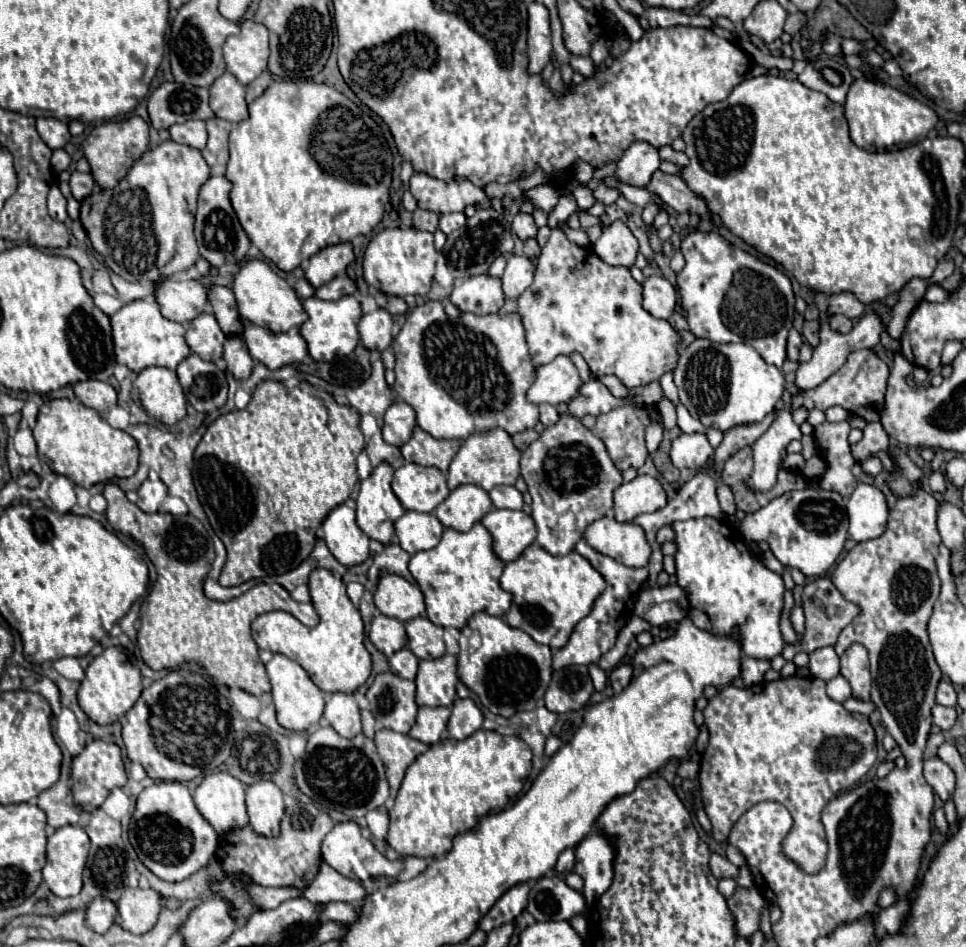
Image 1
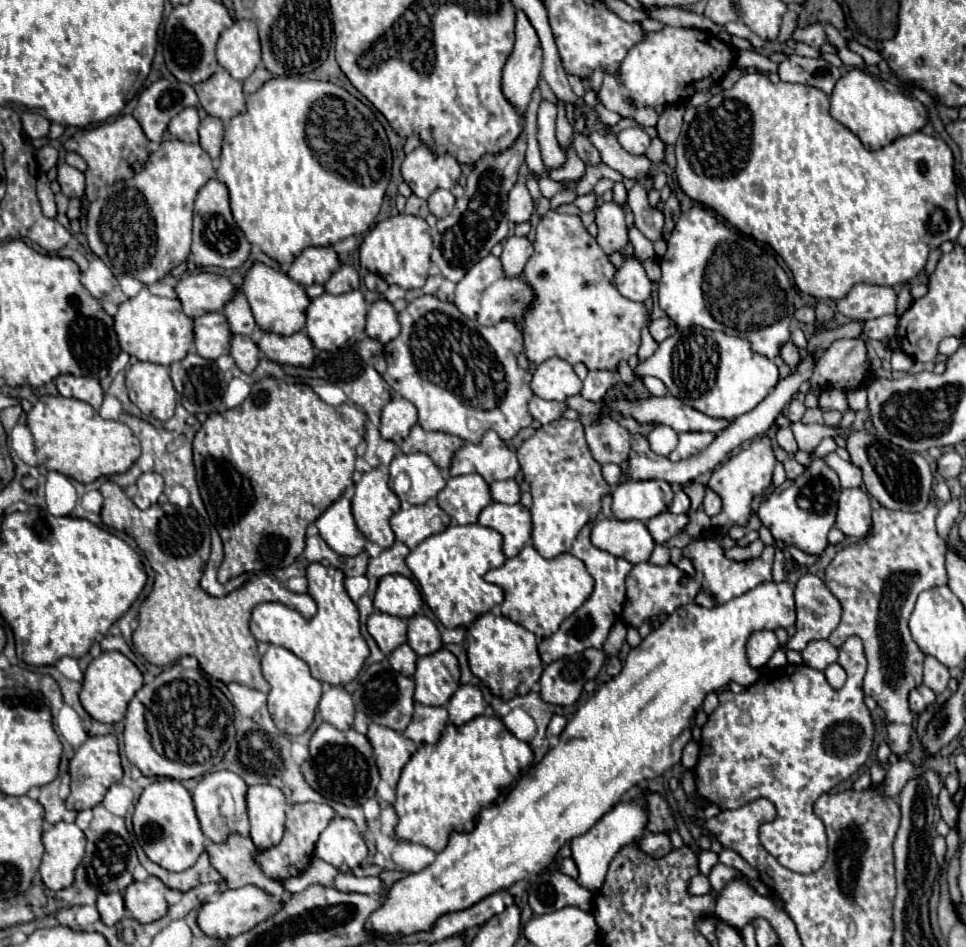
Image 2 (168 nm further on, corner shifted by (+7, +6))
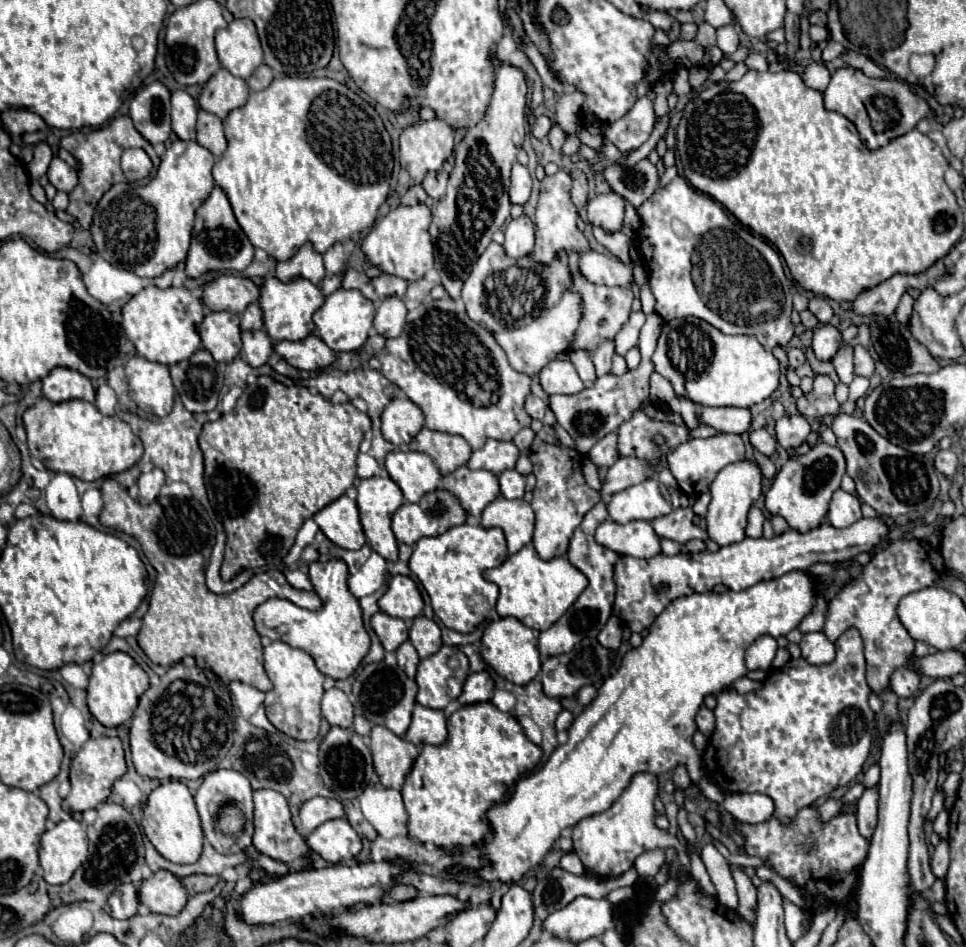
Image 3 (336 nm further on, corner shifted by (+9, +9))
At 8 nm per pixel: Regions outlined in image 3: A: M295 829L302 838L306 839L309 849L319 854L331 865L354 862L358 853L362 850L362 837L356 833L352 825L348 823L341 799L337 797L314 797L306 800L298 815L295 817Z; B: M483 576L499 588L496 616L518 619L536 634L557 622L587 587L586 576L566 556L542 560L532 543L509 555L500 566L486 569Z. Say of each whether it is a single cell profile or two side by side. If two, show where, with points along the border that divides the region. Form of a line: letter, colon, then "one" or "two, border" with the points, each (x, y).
A: two, border (344, 817), (323, 821), (306, 839)
B: one

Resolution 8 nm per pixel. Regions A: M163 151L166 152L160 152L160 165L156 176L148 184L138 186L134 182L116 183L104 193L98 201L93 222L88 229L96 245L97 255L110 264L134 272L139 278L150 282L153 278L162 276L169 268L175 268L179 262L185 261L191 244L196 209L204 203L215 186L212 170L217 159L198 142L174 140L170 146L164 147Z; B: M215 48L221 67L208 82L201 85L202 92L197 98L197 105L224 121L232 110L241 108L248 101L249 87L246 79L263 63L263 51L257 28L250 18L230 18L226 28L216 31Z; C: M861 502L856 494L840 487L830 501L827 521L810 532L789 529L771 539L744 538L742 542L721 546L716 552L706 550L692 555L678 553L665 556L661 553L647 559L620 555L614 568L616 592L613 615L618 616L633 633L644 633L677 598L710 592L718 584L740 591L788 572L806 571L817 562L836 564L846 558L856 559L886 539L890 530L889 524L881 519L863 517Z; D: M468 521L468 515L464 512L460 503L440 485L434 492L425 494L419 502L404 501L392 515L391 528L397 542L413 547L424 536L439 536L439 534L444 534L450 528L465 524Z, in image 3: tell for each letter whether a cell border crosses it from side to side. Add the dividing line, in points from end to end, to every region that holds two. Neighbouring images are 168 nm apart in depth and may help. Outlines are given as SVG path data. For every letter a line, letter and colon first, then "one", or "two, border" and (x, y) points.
A: one
B: two, border (221, 67), (223, 66), (232, 74), (245, 79)
C: two, border (862, 517), (846, 527), (840, 528), (826, 522)
D: one

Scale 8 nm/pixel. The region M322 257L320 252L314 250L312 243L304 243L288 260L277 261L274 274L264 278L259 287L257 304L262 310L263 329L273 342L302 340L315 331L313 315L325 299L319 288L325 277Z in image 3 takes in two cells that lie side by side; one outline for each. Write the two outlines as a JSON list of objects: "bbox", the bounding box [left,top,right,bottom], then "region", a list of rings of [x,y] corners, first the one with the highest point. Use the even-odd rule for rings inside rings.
[{"bbox":[274,243,325,284],"region":[[[304,243],[286,261],[277,261],[274,264],[274,275],[282,282],[290,282],[300,277],[309,280],[312,284],[321,284],[325,277],[324,260],[322,254],[316,252],[312,243]]]},{"bbox":[257,274,325,342],"region":[[[273,274],[264,278],[259,290],[257,304],[262,310],[263,329],[273,342],[302,340],[315,331],[313,315],[322,306],[325,299],[319,285],[312,284],[302,277],[290,280],[290,282],[282,282]]]}]

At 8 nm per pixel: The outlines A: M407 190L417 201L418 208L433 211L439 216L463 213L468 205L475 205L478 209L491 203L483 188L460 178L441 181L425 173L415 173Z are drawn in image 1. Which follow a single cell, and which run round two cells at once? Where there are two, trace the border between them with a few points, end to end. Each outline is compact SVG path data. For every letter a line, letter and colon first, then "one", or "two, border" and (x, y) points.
A: one

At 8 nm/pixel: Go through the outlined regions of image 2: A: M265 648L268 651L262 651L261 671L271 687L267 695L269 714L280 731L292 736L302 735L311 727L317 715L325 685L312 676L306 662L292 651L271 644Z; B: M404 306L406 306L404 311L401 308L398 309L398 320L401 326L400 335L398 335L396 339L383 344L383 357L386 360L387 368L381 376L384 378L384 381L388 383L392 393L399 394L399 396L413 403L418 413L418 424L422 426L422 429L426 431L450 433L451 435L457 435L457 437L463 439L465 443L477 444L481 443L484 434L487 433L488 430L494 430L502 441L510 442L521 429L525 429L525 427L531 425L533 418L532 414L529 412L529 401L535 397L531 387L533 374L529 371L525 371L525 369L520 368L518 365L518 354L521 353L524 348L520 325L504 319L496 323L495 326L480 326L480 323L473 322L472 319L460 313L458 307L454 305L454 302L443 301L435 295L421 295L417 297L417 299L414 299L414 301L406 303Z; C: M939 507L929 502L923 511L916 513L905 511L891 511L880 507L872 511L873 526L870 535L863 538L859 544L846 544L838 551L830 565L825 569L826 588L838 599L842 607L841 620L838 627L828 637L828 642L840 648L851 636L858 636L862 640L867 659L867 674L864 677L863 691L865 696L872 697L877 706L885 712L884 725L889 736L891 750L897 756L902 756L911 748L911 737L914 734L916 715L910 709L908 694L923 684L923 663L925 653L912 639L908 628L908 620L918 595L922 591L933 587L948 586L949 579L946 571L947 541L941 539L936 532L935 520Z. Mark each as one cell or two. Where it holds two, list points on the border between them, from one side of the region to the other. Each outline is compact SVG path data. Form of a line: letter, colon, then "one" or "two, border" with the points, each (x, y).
A: one
B: one
C: one

